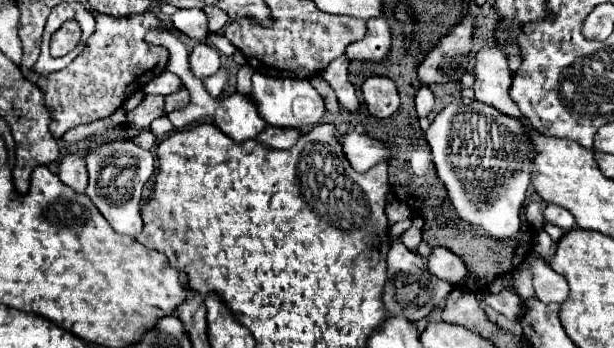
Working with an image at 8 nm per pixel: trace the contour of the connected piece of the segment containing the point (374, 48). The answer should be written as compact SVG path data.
M385 18L369 20L367 34L363 40L349 44L345 56L349 60L371 60L383 62L391 52L391 30Z

